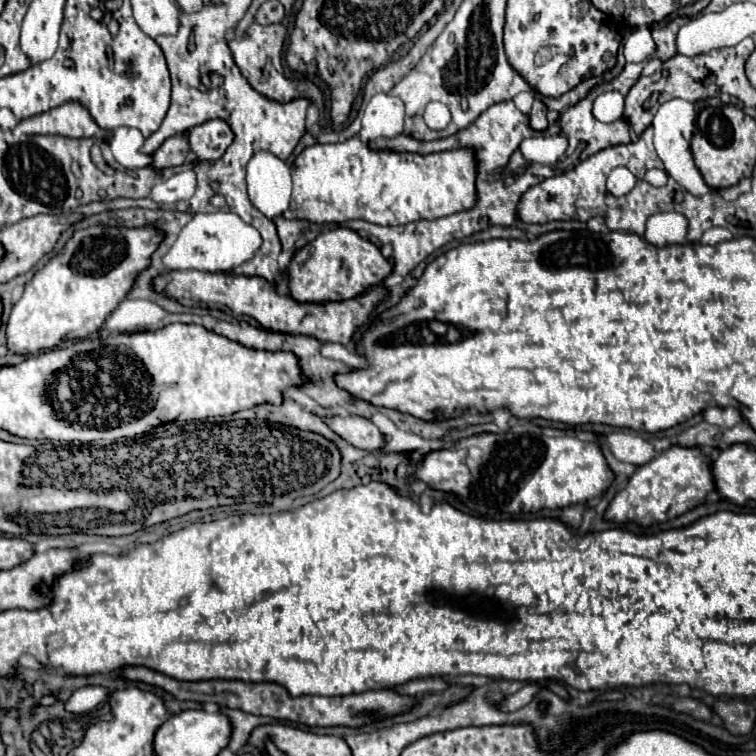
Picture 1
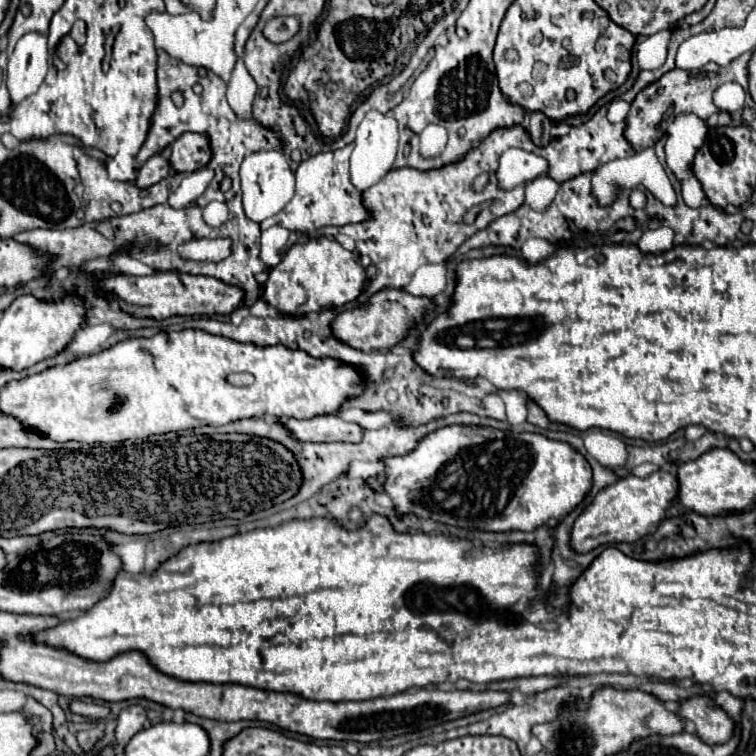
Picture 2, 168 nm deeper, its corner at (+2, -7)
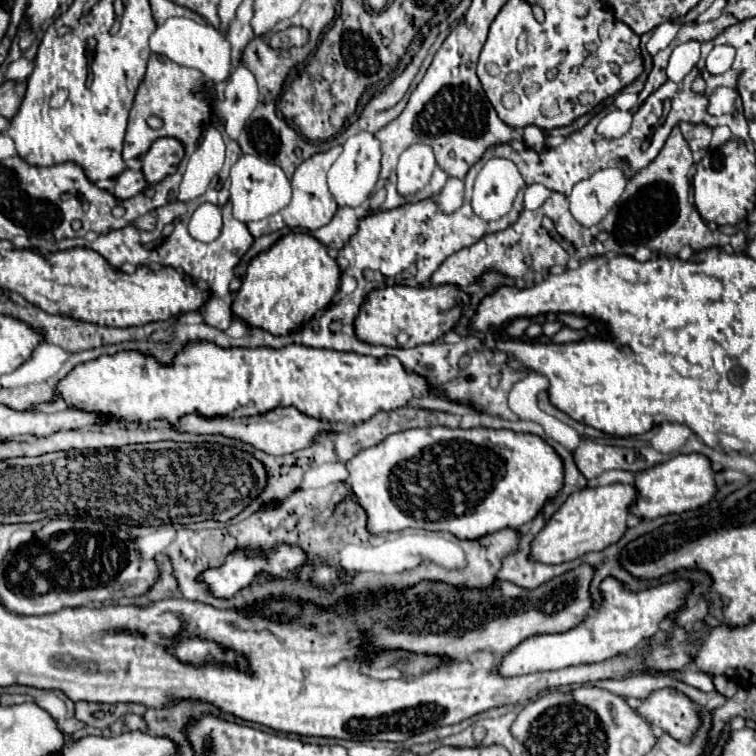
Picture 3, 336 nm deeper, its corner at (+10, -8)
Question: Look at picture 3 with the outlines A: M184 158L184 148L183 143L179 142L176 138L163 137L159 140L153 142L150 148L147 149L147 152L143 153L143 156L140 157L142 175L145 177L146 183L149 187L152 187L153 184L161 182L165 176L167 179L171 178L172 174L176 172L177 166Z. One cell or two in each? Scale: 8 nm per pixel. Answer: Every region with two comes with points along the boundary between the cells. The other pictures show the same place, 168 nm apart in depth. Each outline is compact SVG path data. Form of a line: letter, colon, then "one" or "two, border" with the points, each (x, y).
A: one

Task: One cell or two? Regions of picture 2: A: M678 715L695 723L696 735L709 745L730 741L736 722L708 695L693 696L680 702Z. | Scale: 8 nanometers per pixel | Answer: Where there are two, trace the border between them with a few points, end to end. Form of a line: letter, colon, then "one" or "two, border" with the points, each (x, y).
A: one

